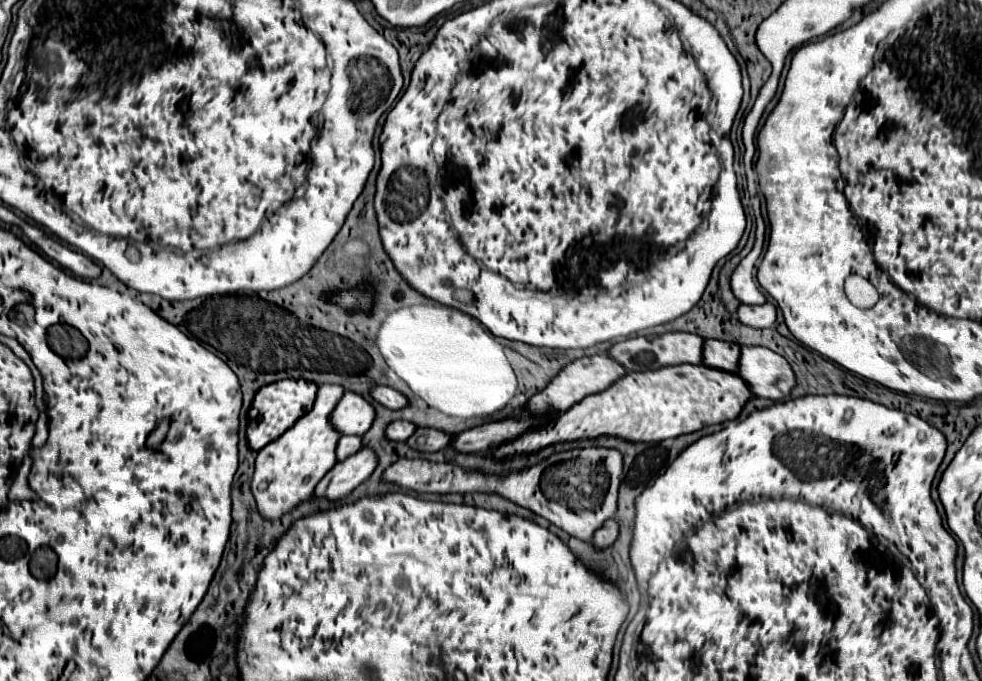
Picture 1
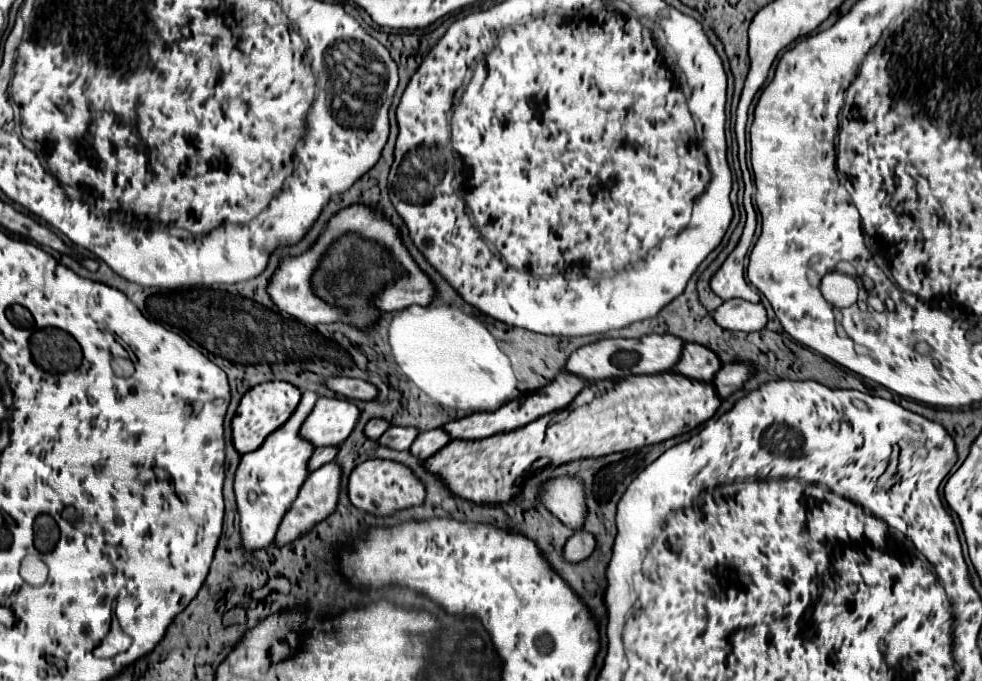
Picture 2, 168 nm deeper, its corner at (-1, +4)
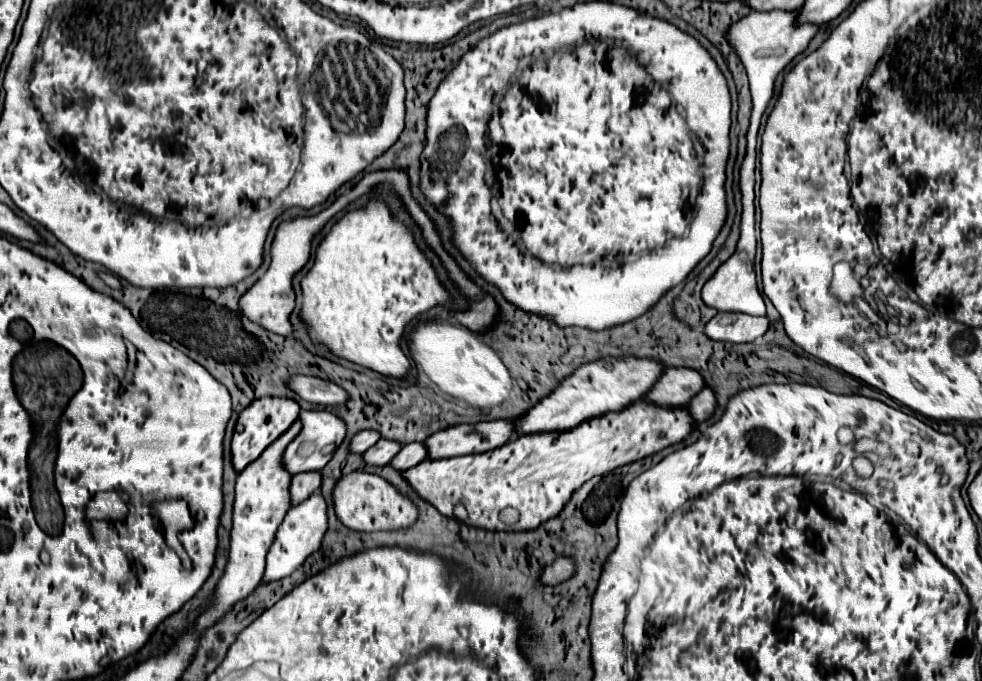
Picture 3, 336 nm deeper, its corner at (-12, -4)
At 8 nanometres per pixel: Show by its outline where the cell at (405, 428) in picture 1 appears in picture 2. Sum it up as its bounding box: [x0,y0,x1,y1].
[363,418,389,440]

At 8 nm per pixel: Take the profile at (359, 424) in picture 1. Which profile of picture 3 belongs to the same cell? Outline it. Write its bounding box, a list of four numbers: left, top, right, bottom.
[284,410,346,474]

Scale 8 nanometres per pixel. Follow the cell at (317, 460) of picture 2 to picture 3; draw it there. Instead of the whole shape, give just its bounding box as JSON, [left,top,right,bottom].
[290,472,322,504]

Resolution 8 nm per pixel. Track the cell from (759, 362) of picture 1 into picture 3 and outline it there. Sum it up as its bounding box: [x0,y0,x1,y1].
[688,388,718,422]

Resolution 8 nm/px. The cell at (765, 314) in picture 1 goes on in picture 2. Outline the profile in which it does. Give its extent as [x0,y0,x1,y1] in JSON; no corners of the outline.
[713,300,767,332]

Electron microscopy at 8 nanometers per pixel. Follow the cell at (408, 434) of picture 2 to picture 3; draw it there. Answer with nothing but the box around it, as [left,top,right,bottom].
[364,440,402,466]

